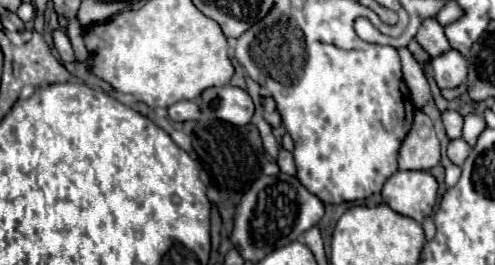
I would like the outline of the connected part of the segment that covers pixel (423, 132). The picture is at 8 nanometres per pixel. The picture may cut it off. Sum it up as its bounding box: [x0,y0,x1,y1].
[399,110,441,170]

